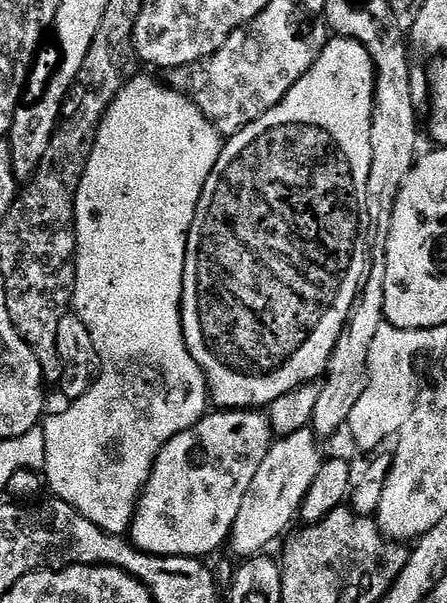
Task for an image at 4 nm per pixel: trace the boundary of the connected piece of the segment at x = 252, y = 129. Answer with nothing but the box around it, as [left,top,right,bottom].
[182,39,374,410]

